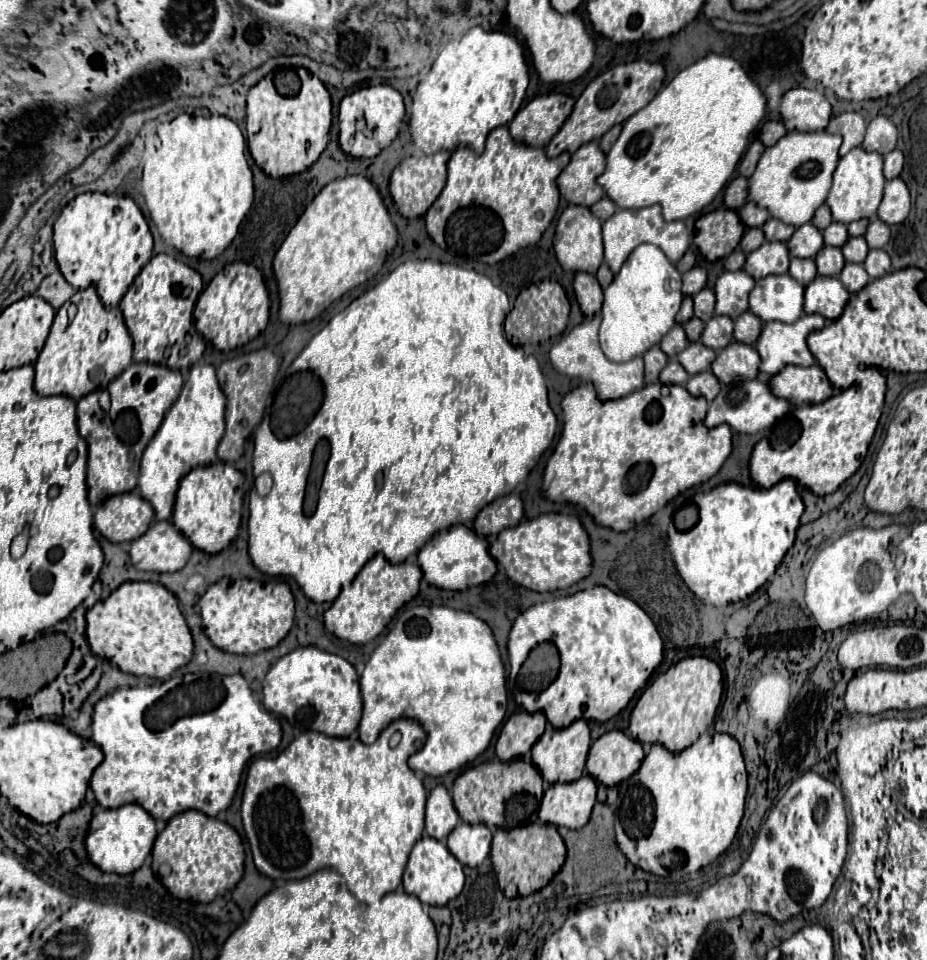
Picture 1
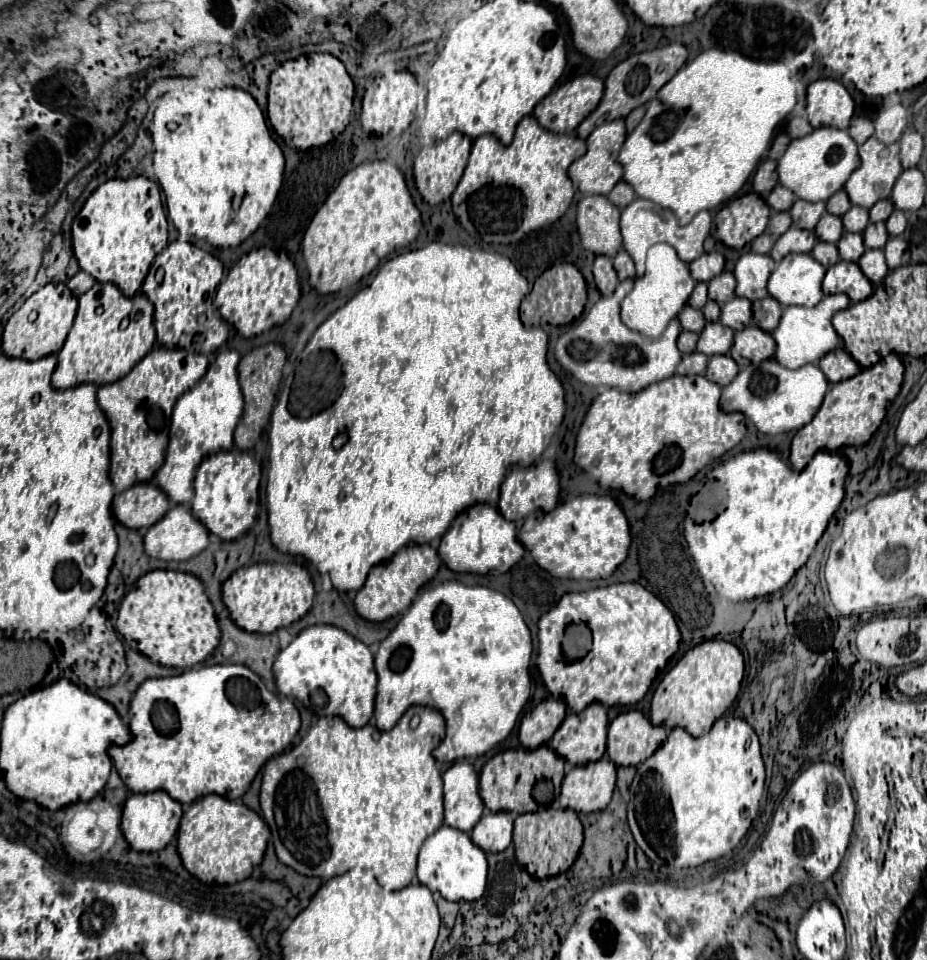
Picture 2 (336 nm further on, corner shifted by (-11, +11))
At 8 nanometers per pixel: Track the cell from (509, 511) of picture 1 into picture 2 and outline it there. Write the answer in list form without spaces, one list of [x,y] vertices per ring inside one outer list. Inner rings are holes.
[[[544,461],[536,467],[516,467],[508,473],[510,477],[504,479],[502,489],[500,489],[500,501],[498,501],[498,511],[502,513],[504,519],[508,521],[522,521],[526,519],[528,513],[534,511],[552,511],[558,503],[558,493],[560,493],[560,479],[558,479],[558,471],[554,467],[554,463]]]

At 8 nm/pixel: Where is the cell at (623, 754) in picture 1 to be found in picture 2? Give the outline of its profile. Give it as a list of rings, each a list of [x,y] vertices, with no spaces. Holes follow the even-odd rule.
[[[628,711],[610,722],[606,753],[616,765],[640,765],[664,739],[662,727],[652,725],[640,711]]]

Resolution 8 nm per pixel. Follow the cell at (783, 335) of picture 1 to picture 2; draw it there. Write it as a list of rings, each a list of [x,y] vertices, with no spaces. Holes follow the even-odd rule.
[[[838,293],[838,295],[824,297],[816,307],[810,307],[810,309],[784,307],[780,325],[772,331],[772,337],[776,341],[774,359],[788,369],[798,369],[800,365],[806,365],[806,363],[818,363],[822,355],[830,353],[840,343],[840,337],[832,327],[832,315],[840,309],[846,309],[848,305],[850,305],[850,299],[844,297],[844,293]]]

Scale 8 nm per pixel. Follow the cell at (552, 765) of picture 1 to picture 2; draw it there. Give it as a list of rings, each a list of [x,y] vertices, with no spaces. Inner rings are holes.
[[[592,703],[584,713],[566,715],[552,737],[552,747],[570,765],[600,761],[606,753],[606,727],[606,709]]]

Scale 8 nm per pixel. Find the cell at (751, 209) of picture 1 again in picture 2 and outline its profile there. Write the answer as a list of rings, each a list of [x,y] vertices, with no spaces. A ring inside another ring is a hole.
[[[776,185],[766,195],[766,203],[772,211],[788,211],[792,207],[792,201],[794,201],[794,193],[790,189],[784,189],[782,185]]]

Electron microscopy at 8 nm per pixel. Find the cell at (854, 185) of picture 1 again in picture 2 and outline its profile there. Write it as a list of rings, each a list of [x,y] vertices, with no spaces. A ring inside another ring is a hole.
[[[870,137],[864,145],[860,145],[860,151],[858,151],[858,155],[860,155],[860,167],[854,169],[854,173],[850,175],[850,179],[844,185],[844,191],[848,193],[852,205],[860,205],[864,209],[870,209],[876,201],[890,197],[892,187],[894,187],[894,181],[902,173],[898,149],[900,149],[898,143],[884,145],[876,137]]]

